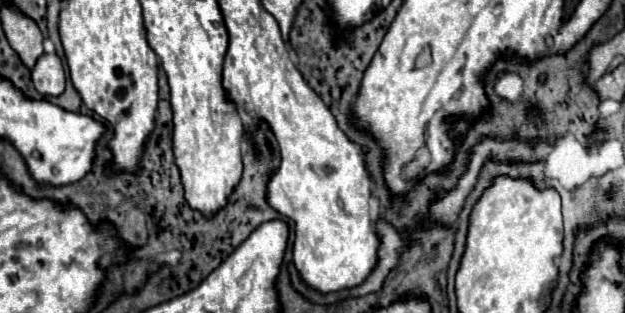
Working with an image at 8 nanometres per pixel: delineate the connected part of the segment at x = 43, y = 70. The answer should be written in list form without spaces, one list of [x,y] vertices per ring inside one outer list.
[[[43,54],[31,70],[31,76],[41,96],[61,96],[65,90],[65,74],[57,54]]]

